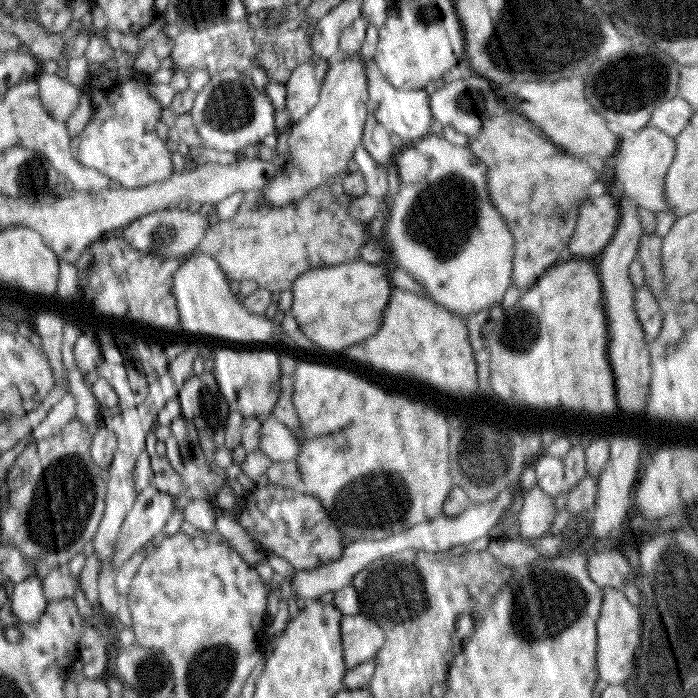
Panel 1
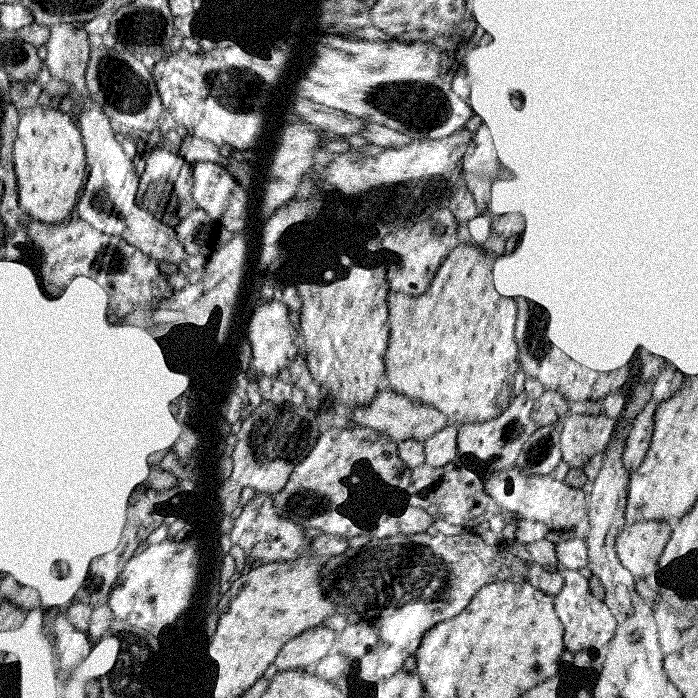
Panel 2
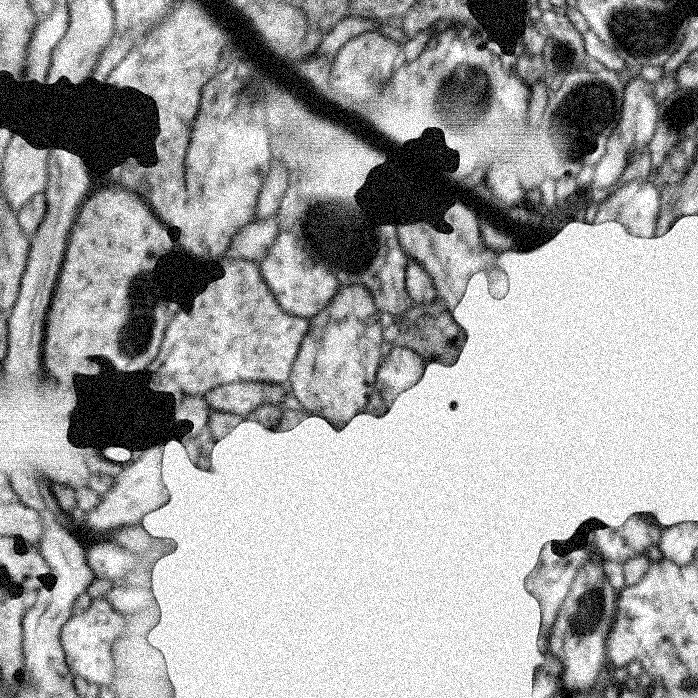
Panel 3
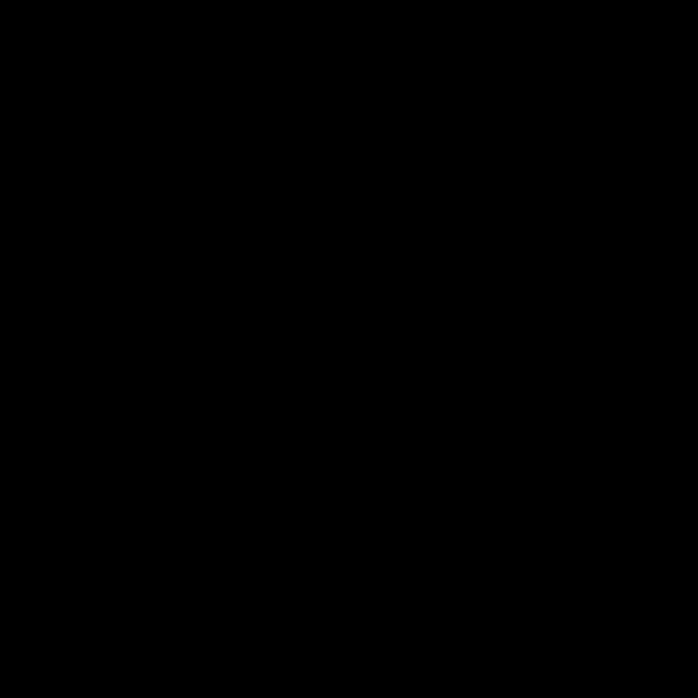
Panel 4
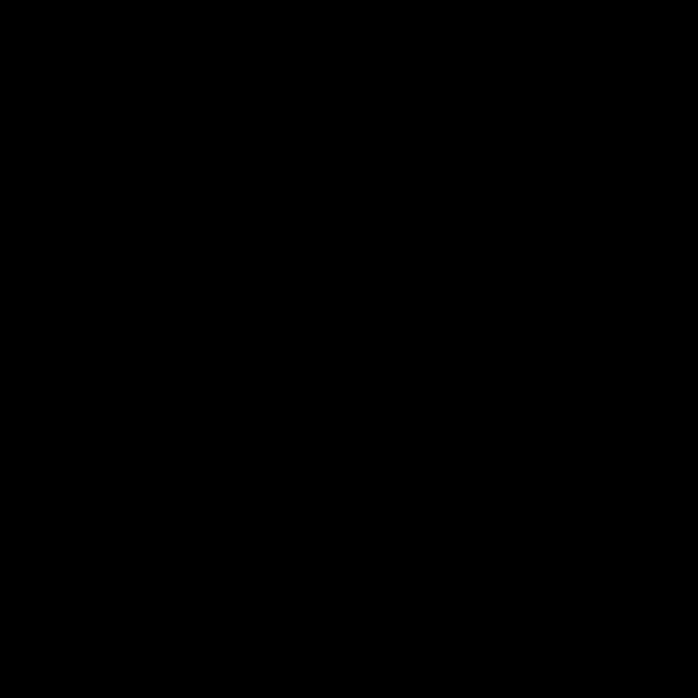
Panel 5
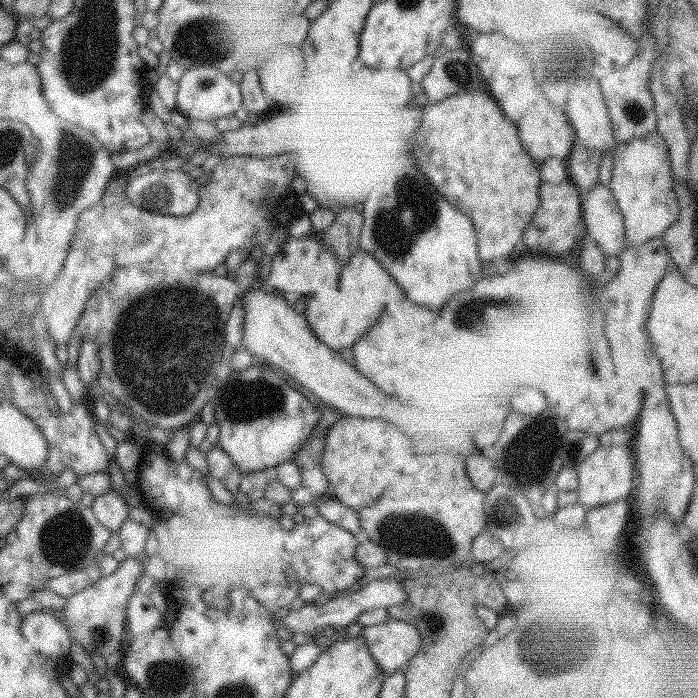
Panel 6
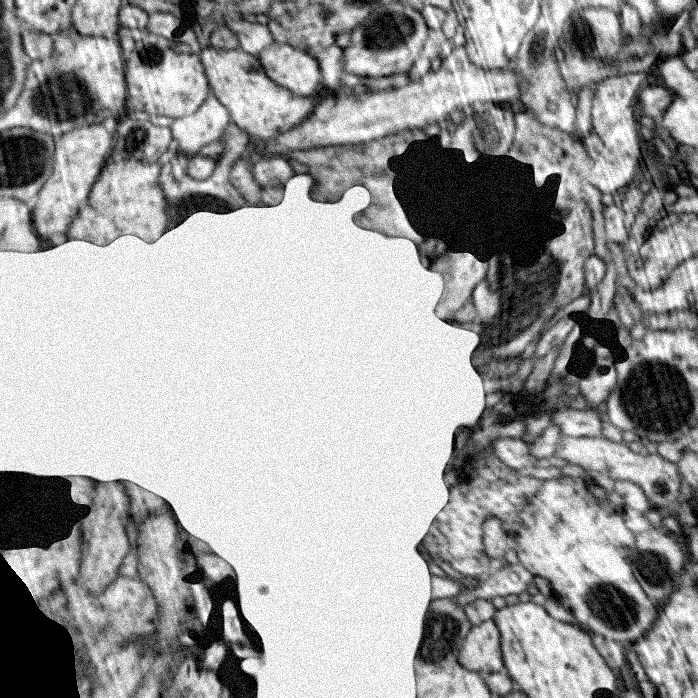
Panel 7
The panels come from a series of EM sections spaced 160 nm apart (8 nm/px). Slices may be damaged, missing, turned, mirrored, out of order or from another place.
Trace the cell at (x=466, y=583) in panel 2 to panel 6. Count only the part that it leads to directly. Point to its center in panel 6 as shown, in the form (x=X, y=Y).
(x=444, y=608)

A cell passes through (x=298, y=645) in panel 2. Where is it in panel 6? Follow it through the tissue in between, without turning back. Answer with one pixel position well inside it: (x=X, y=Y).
(x=395, y=643)

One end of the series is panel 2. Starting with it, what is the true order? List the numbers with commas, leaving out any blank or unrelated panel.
2, 3, 1, 7, 6

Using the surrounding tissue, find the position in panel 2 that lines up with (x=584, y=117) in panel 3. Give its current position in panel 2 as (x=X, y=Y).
(x=113, y=78)

